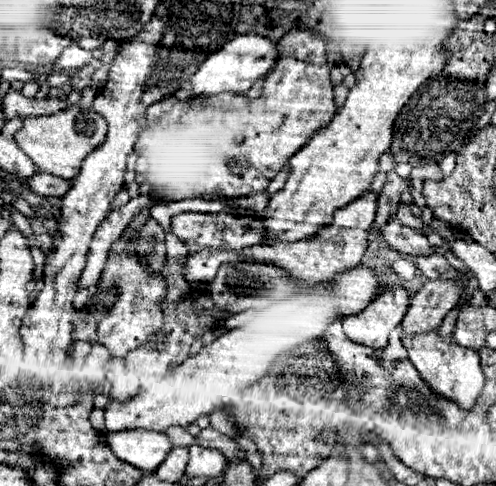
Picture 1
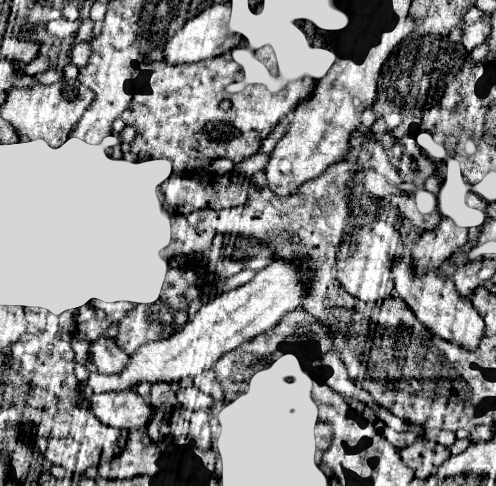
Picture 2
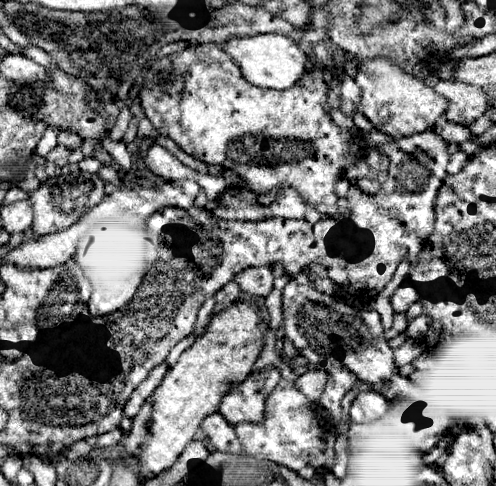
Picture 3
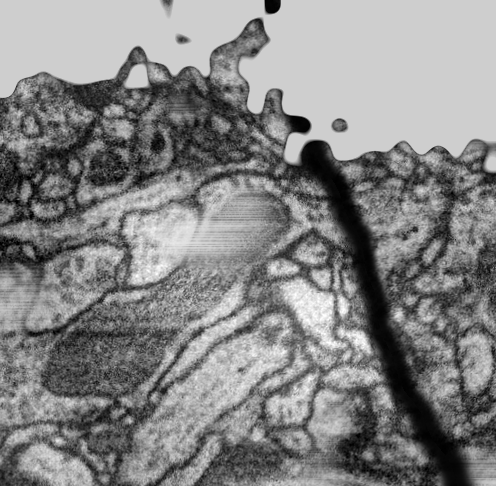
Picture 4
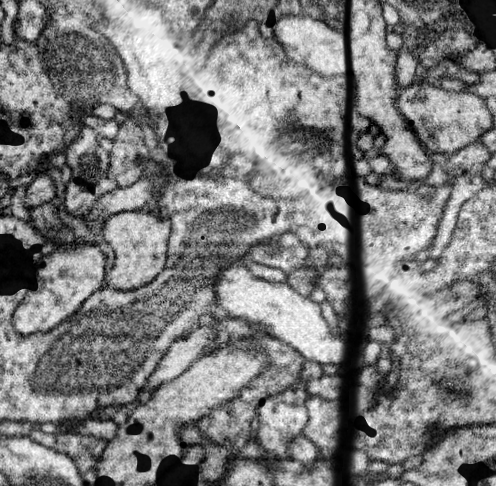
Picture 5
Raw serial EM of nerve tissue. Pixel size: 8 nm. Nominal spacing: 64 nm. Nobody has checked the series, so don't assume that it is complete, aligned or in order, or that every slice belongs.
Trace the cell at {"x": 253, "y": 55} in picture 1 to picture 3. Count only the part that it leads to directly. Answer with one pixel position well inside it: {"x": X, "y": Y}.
{"x": 273, "y": 62}

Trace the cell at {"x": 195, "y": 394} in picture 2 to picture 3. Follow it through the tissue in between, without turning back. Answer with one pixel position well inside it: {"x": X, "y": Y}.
{"x": 311, "y": 385}

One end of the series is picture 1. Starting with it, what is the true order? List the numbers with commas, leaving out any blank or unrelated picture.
1, 2, 5, 4, 3

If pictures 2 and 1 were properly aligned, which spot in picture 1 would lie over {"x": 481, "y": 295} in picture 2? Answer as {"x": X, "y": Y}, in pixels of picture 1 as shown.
{"x": 482, "y": 347}

